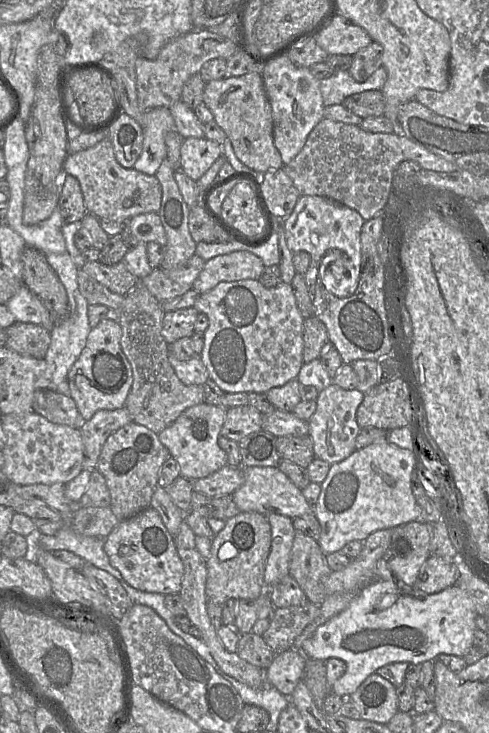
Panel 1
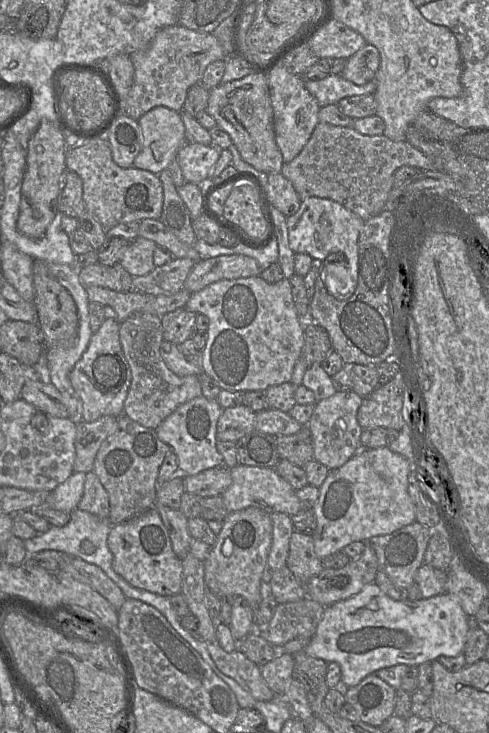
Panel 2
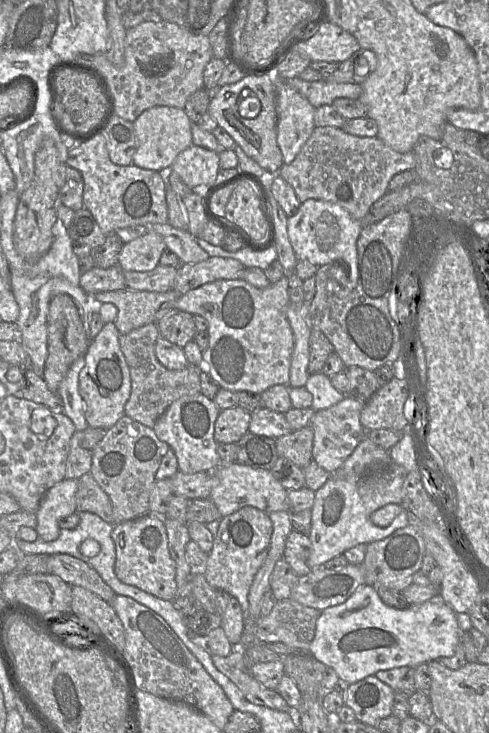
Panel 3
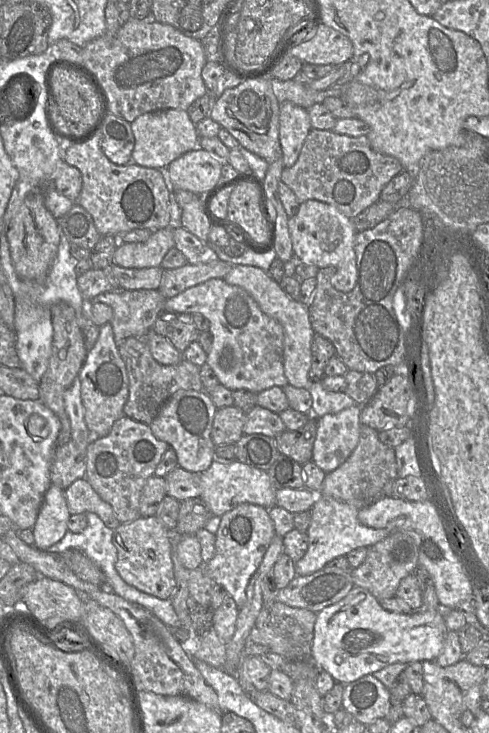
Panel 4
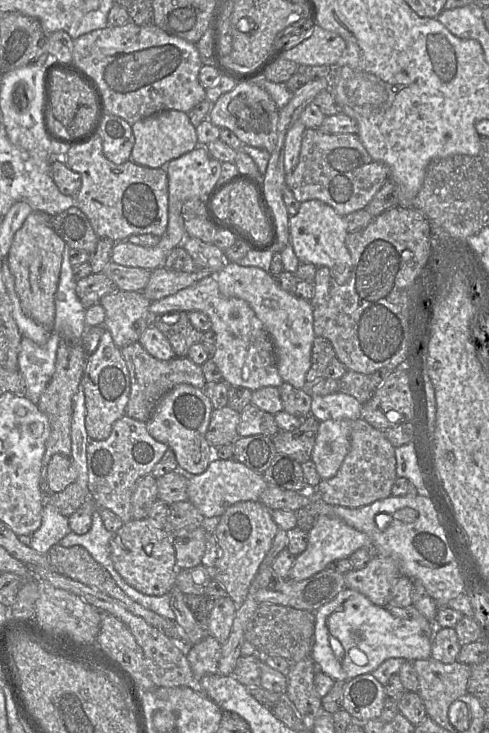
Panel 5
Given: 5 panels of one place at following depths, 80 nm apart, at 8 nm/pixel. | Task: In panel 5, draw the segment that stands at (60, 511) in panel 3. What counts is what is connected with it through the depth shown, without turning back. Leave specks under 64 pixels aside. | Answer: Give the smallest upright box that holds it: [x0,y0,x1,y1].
[30,502,70,554]

